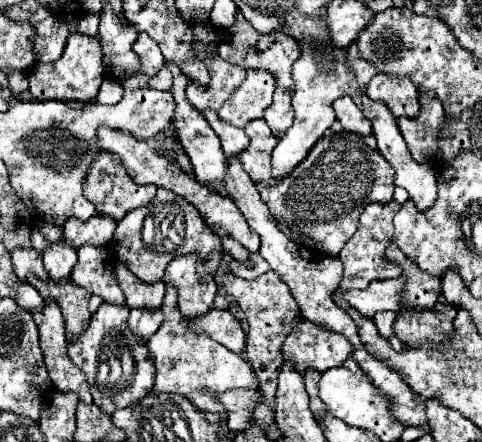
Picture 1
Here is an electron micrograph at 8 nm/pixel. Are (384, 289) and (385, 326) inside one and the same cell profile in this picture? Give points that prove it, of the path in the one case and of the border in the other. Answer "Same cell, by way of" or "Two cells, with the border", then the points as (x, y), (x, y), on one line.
Two cells, with the border (372, 319), (376, 313), (382, 311), (393, 311), (397, 313)

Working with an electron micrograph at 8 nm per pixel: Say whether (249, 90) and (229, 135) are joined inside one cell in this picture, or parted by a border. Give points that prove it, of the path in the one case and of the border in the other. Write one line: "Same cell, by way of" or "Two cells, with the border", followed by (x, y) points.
Two cells, with the border (217, 111), (217, 114), (219, 115), (219, 118), (221, 120), (224, 120), (225, 122), (232, 124), (233, 126), (245, 129)

